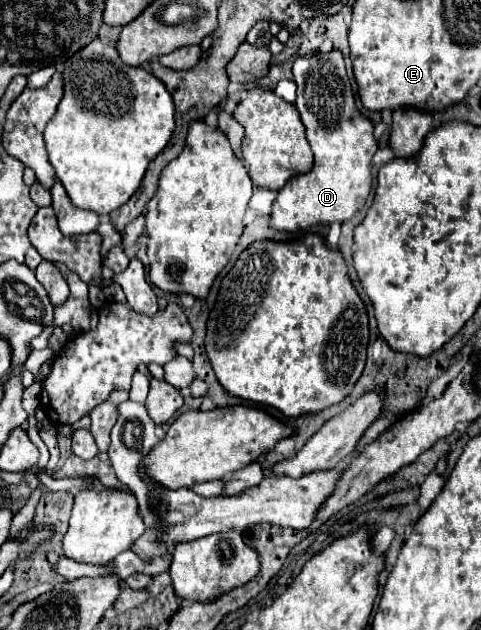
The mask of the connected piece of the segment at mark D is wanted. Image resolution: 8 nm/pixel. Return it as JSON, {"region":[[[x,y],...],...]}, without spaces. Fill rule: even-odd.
{"region":[[[340,50],[298,56],[292,72],[294,82],[298,84],[298,100],[294,106],[306,126],[306,138],[314,152],[314,166],[310,172],[290,178],[272,206],[270,226],[286,232],[296,232],[298,228],[306,230],[314,224],[350,220],[370,196],[370,160],[378,150],[372,122],[360,114],[354,104],[352,86]]]}

